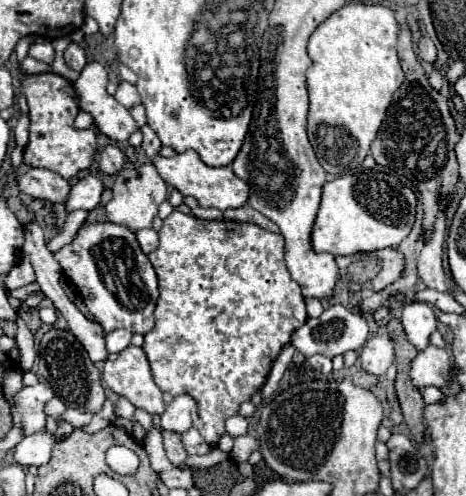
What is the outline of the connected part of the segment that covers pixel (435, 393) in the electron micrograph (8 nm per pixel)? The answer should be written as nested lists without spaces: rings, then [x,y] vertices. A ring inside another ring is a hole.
[[[427,387],[427,389],[421,391],[421,395],[423,395],[425,403],[441,403],[441,401],[445,401],[445,397],[447,397],[447,395],[445,395],[441,389],[437,389],[437,387]]]

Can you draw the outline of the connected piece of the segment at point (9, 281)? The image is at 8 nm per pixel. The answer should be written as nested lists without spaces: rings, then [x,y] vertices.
[[[21,257],[17,261],[17,265],[5,275],[7,289],[19,289],[19,287],[25,287],[33,281],[35,281],[35,273],[33,273],[33,267],[29,265],[29,261],[25,261],[25,257]]]

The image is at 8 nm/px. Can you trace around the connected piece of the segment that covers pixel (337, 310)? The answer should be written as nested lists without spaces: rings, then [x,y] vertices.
[[[331,305],[329,309],[323,311],[321,317],[317,319],[307,319],[307,323],[297,329],[297,333],[293,335],[293,341],[291,345],[303,353],[305,357],[311,357],[311,355],[325,355],[325,357],[335,357],[335,355],[343,355],[345,351],[357,351],[365,345],[369,337],[369,327],[367,327],[367,321],[361,313],[357,311],[351,311],[343,305]]]

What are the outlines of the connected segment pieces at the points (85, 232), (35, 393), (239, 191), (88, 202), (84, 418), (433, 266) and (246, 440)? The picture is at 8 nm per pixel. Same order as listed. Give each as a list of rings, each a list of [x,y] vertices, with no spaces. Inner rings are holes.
[[[87,223],[73,243],[55,253],[55,259],[61,263],[65,277],[77,287],[89,313],[107,333],[123,327],[145,335],[153,329],[153,309],[159,299],[157,275],[133,231],[115,223]]]
[[[41,381],[33,387],[23,387],[11,399],[11,419],[13,425],[23,431],[23,435],[45,431],[45,403],[53,397],[49,383]]]
[[[145,125],[141,129],[141,133],[143,133],[143,145],[141,147],[145,149],[145,153],[151,159],[151,163],[157,167],[159,175],[163,177],[163,181],[167,181],[169,185],[179,189],[185,197],[191,195],[191,197],[195,197],[199,201],[201,207],[217,207],[221,211],[231,209],[231,207],[243,207],[247,203],[249,187],[247,187],[247,183],[237,179],[235,173],[229,167],[219,167],[219,169],[209,167],[209,165],[205,165],[199,159],[199,155],[195,151],[185,151],[171,158],[163,157],[159,153],[161,151],[161,141],[155,131],[149,125]]]
[[[95,175],[79,179],[77,185],[71,187],[71,191],[69,191],[69,197],[65,201],[65,211],[71,213],[71,211],[77,211],[77,209],[85,209],[85,211],[95,209],[99,199],[101,199],[103,187],[105,187],[103,181]]]
[[[71,407],[67,408],[67,411],[65,411],[62,418],[72,425],[74,425],[75,428],[80,428],[85,423],[89,423],[91,421],[91,413],[81,413],[81,411],[77,411],[77,409],[71,409]]]
[[[445,211],[439,213],[433,237],[421,249],[417,263],[421,281],[435,291],[447,291],[445,273],[443,273],[443,241],[445,241]]]
[[[243,435],[243,437],[237,437],[237,439],[235,439],[235,447],[233,447],[233,451],[231,451],[231,457],[233,457],[233,461],[243,463],[243,461],[249,459],[249,455],[251,455],[253,451],[259,451],[257,439],[251,437],[251,435]]]

